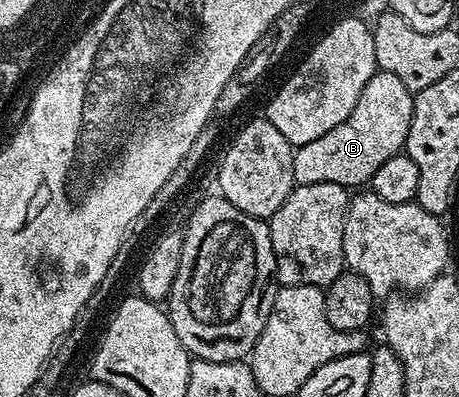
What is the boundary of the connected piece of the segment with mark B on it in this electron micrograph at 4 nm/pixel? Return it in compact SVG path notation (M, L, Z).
M377 70L371 81L363 85L363 93L359 93L359 101L355 101L355 109L351 109L347 121L323 133L323 137L315 137L315 141L307 141L307 145L294 150L294 184L334 183L346 189L364 188L375 169L379 169L387 157L402 154L411 129L413 96L414 92L409 91L399 77Z

